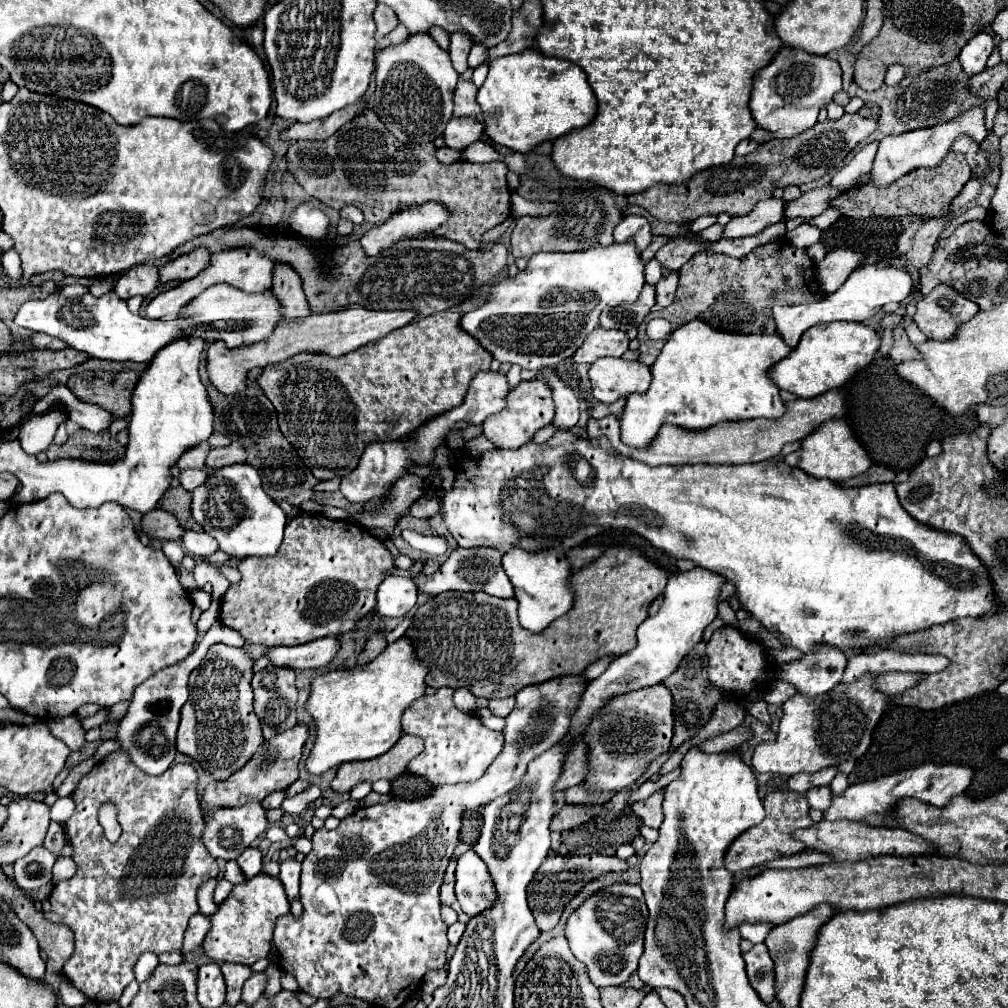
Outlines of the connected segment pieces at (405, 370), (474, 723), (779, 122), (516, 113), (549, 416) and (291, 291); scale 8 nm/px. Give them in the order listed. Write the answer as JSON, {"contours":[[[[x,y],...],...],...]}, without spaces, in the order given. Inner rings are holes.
{"contours":[[[[437,312],[399,330],[393,330],[383,340],[353,350],[351,354],[333,358],[327,354],[301,352],[279,366],[263,368],[257,378],[259,388],[277,406],[279,428],[297,450],[301,460],[319,480],[345,476],[353,472],[367,444],[399,440],[431,418],[457,408],[469,388],[469,382],[479,370],[489,370],[493,356],[459,328],[461,312]],[[325,398],[325,404],[319,400]]],[[[443,686],[433,696],[415,700],[401,718],[403,734],[415,734],[425,740],[425,750],[407,764],[407,772],[415,772],[415,776],[423,776],[425,780],[429,780],[429,784],[435,786],[477,780],[479,776],[483,776],[483,772],[503,746],[501,732],[489,730],[477,716],[455,708],[453,692],[453,688]]],[[[781,48],[775,58],[761,68],[753,78],[751,102],[755,122],[773,132],[777,138],[791,138],[811,128],[817,122],[819,110],[841,90],[839,62],[827,56],[811,56],[805,50]]],[[[529,48],[519,54],[509,54],[509,56],[499,56],[489,60],[489,74],[477,92],[477,102],[485,114],[487,138],[515,152],[529,152],[545,140],[555,140],[575,128],[583,128],[595,118],[597,112],[597,100],[587,82],[583,68],[579,68],[573,62],[551,58]]],[[[531,380],[531,382],[521,382],[515,386],[505,400],[505,408],[497,412],[495,416],[489,416],[483,422],[483,434],[497,446],[497,448],[519,448],[525,442],[533,438],[533,434],[551,424],[555,416],[555,404],[553,404],[553,390],[543,382],[543,380]]],[[[277,262],[273,268],[273,292],[283,304],[285,318],[305,318],[311,312],[303,292],[303,280],[287,262]]]]}

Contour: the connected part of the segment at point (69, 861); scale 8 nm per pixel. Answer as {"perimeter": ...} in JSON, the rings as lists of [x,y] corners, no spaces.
{"perimeter":[[[57,858],[55,866],[53,866],[53,882],[61,882],[61,880],[67,880],[67,878],[73,878],[75,876],[75,862],[73,858]]]}

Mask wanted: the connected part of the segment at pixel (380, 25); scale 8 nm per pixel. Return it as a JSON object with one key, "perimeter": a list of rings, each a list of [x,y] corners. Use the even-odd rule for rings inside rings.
{"perimeter":[[[377,4],[375,14],[373,14],[373,20],[375,20],[375,24],[377,24],[377,34],[379,34],[379,36],[389,34],[389,32],[399,24],[397,14],[395,14],[389,6],[383,6],[383,4]]]}

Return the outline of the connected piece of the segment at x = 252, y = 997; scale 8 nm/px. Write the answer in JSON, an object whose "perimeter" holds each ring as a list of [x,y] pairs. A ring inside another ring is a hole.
{"perimeter":[[[251,974],[251,978],[243,984],[243,996],[241,996],[241,1000],[247,1006],[253,1006],[255,1000],[263,994],[263,990],[265,990],[265,974]]]}

